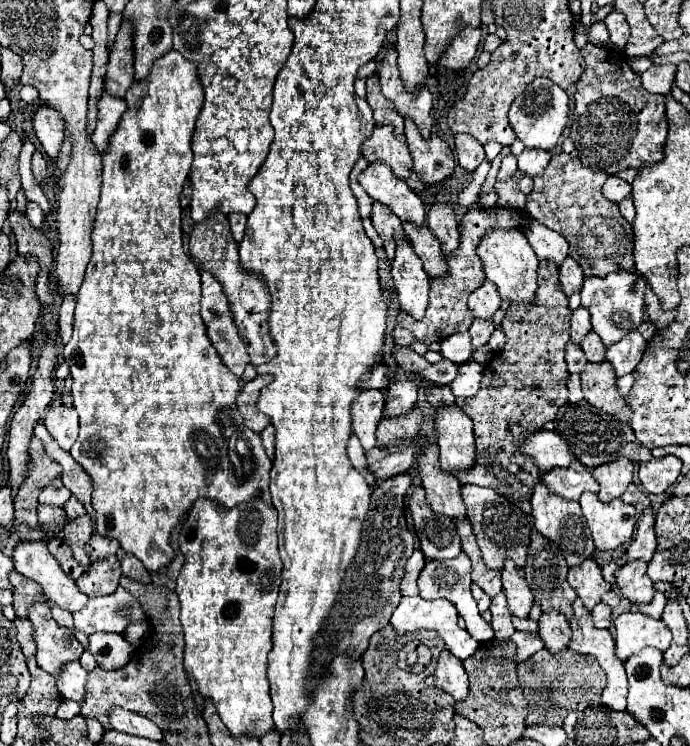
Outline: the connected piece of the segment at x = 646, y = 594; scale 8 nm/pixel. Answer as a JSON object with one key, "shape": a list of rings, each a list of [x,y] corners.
{"shape":[[[634,560],[626,562],[614,576],[618,590],[632,602],[632,604],[648,604],[654,598],[654,584],[646,576],[646,562]]]}

